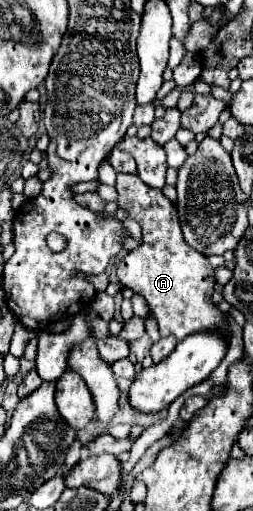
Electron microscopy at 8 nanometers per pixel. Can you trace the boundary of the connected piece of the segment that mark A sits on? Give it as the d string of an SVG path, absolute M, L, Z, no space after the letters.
M119 173L115 189L119 193L119 209L127 211L127 217L137 221L143 229L141 245L129 251L117 263L117 279L123 287L129 287L145 297L159 323L161 337L175 335L181 341L195 331L209 329L219 329L225 337L229 337L229 325L223 313L211 301L211 293L215 287L213 267L209 265L209 259L205 255L197 253L185 243L175 205L159 189L149 189L149 185L145 185L137 175Z

